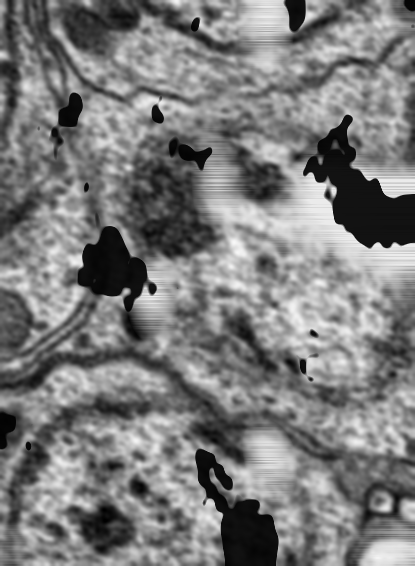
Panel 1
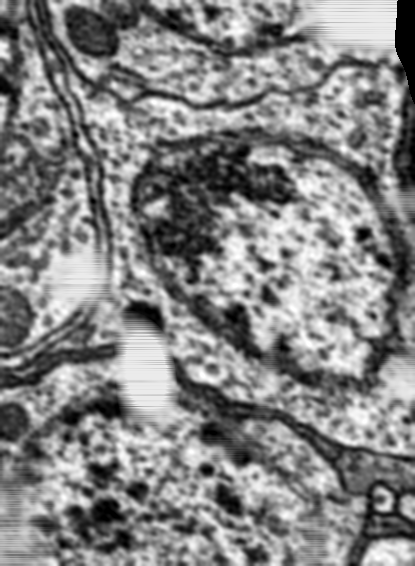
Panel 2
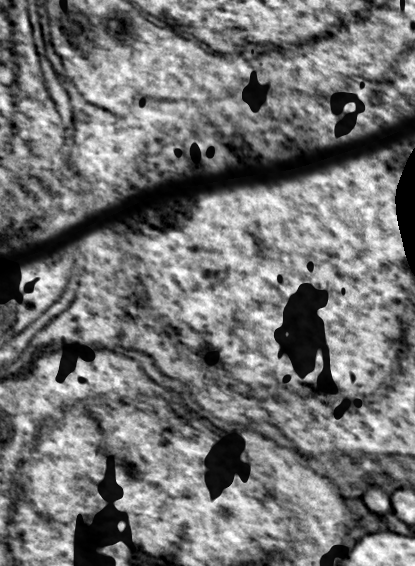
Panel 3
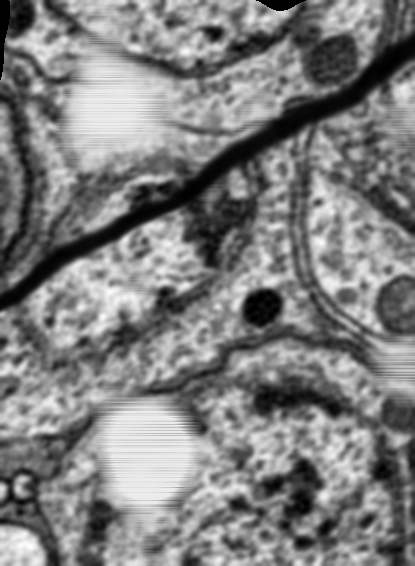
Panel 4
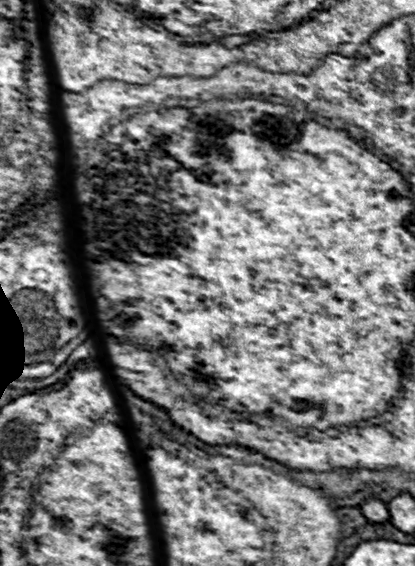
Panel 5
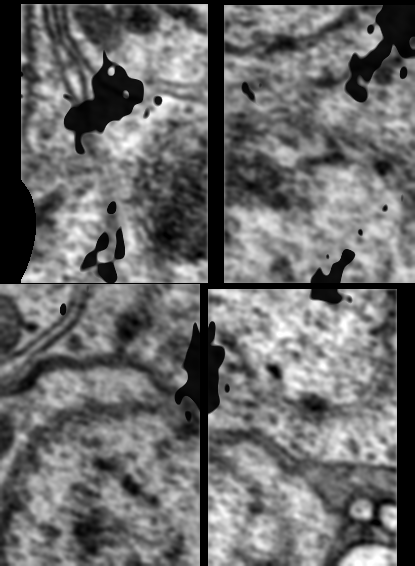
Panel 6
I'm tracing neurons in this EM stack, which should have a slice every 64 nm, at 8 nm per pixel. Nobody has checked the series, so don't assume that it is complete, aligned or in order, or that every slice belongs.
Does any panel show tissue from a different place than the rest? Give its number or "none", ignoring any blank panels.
none

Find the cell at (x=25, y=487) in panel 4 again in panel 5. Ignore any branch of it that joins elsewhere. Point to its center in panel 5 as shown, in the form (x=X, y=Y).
(x=376, y=513)

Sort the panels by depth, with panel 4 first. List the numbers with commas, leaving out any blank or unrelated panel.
4, 2, 1, 6, 3, 5

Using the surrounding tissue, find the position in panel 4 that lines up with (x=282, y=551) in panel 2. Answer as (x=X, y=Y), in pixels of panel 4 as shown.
(x=126, y=542)

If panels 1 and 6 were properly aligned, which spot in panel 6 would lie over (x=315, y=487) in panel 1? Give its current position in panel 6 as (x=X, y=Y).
(x=296, y=492)

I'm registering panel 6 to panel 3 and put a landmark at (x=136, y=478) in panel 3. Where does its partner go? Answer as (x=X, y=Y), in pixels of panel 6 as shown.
(x=133, y=491)

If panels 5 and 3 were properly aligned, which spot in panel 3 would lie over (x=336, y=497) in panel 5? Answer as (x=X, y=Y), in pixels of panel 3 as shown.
(x=340, y=488)

